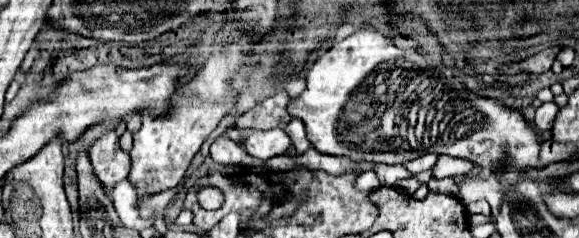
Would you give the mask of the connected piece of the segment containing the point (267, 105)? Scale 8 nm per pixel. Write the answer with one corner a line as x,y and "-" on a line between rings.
281,88
255,108
247,110
235,126
239,128
255,128
255,130
273,130
273,128
285,128
291,122
291,116
287,112
287,104
291,102
289,94

